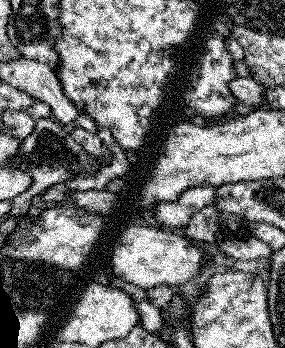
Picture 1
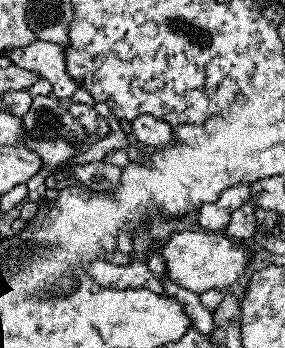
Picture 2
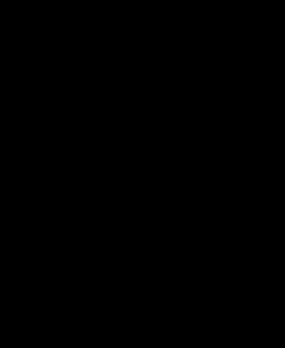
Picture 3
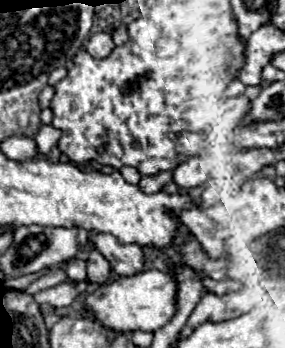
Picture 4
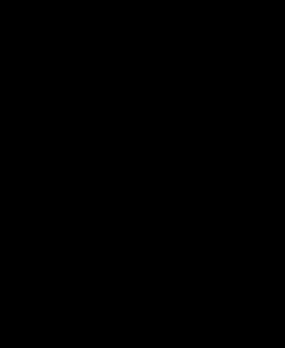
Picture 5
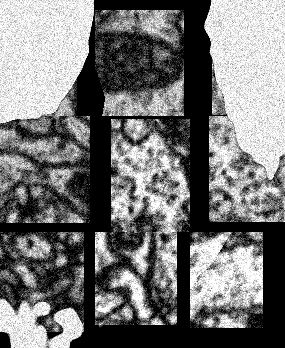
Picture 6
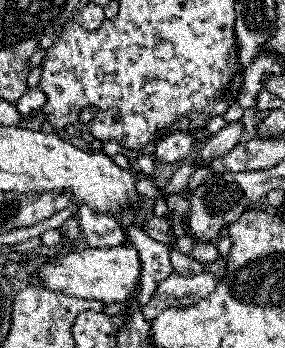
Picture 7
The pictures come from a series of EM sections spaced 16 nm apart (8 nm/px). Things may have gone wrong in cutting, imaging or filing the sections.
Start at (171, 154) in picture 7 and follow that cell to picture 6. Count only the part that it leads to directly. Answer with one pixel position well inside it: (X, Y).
(34, 248)

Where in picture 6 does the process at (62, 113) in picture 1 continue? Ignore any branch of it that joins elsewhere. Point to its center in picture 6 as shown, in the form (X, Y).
(120, 279)

